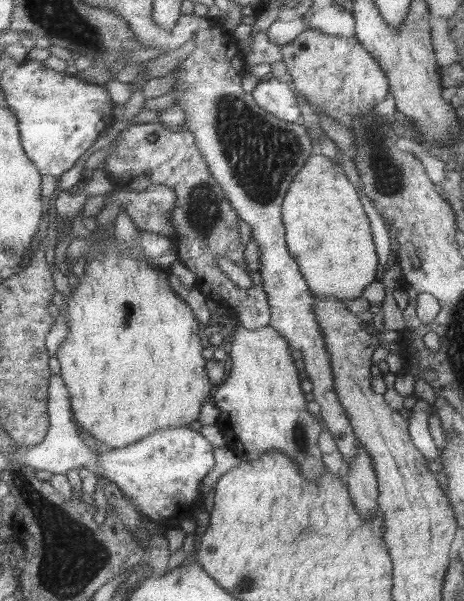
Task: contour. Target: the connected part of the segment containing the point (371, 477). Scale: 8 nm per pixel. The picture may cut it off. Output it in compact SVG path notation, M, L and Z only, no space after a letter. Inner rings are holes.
M360 443L360 452L349 464L348 482L350 496L364 519L374 519L380 511L380 485L372 457Z

